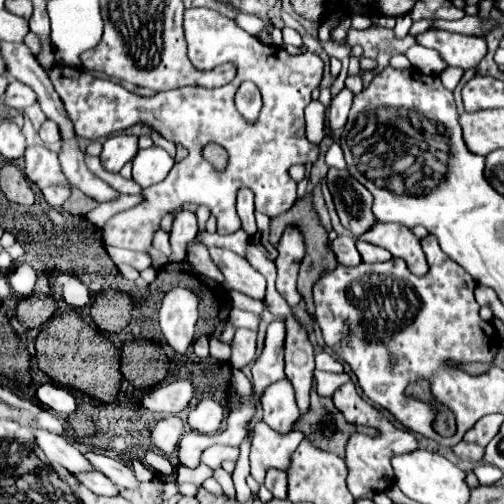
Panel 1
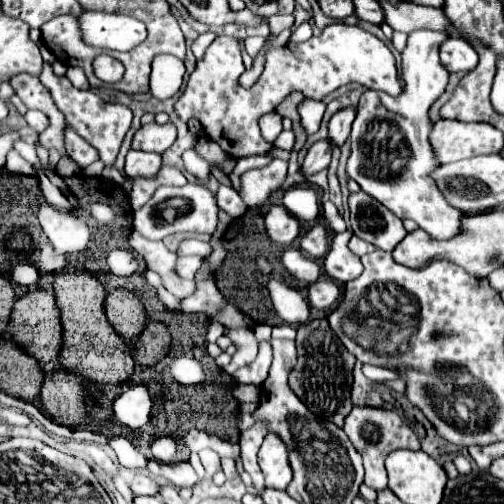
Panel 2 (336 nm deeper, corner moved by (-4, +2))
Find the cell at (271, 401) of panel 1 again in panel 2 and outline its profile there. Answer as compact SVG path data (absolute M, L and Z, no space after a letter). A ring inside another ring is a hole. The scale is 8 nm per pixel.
M267 434L259 450L259 466L265 476L267 488L285 490L291 482L291 466L287 460L287 446L279 436Z

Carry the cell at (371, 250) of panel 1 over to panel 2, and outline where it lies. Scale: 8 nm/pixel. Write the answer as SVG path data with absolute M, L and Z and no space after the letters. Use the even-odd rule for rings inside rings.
M353 236L353 238L349 240L349 250L351 250L353 254L357 254L357 256L363 256L363 254L373 252L375 246L369 244L369 242L365 242L365 240L361 240L361 238L357 238L357 236Z

